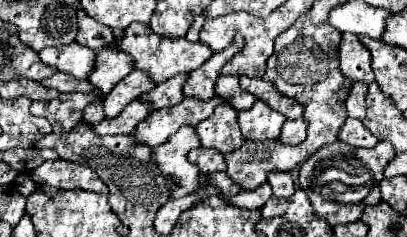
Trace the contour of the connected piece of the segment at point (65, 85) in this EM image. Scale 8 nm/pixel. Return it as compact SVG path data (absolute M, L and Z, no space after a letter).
M56 72L52 78L46 78L42 80L42 84L46 88L56 88L60 92L82 92L82 94L92 94L94 92L94 86L88 82L88 80L78 80L70 74L64 74L64 72Z

